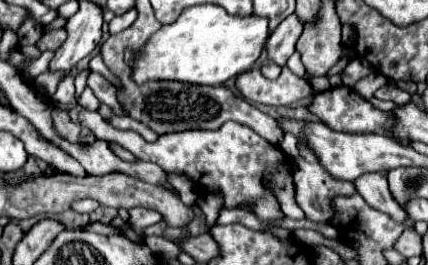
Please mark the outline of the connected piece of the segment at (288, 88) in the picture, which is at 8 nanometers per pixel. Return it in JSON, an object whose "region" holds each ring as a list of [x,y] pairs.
{"region":[[[287,66],[283,68],[277,80],[267,80],[257,68],[247,70],[239,74],[235,86],[245,100],[255,104],[267,104],[267,106],[287,106],[311,94],[307,82],[295,76]]]}

